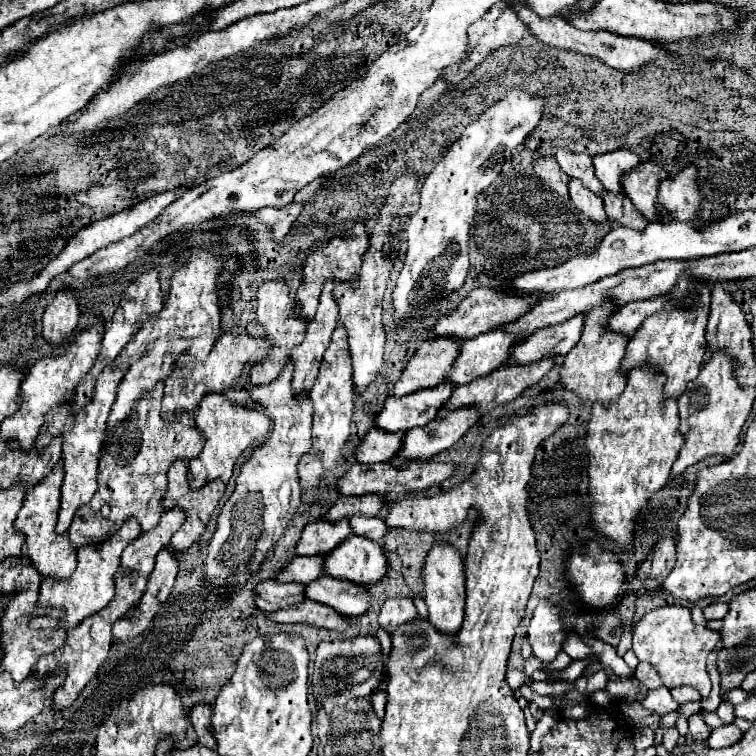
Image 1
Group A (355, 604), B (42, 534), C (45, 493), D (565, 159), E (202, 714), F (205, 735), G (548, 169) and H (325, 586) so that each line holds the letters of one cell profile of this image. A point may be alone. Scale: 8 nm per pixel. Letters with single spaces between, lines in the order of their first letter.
A H
B C
D
E F
G

